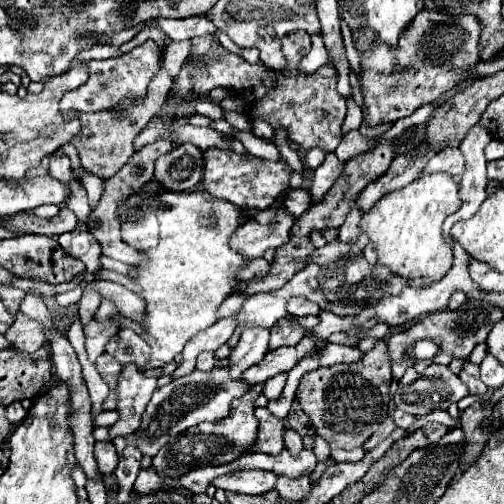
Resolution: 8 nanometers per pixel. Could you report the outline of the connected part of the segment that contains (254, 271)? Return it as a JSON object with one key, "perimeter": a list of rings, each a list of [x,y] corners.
{"perimeter":[[[260,257],[260,259],[252,259],[250,265],[246,265],[246,269],[242,269],[242,273],[238,273],[238,279],[240,281],[252,281],[252,279],[260,281],[268,273],[270,273],[270,263]]]}

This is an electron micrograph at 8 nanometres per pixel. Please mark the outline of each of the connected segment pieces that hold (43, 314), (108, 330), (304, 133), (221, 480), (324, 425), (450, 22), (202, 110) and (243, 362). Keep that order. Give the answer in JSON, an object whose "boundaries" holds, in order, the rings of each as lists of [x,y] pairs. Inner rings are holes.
{"boundaries":[[[[28,291],[28,293],[26,293],[26,297],[24,297],[22,303],[20,303],[20,311],[26,313],[28,317],[34,317],[34,319],[46,323],[46,325],[50,323],[50,311],[48,311],[48,307],[44,305],[42,297],[40,297],[38,293],[34,293],[34,291]]],[[[114,317],[104,319],[104,321],[90,321],[90,325],[84,327],[84,335],[86,335],[86,351],[90,361],[96,361],[98,355],[102,355],[104,345],[108,343],[108,339],[122,327],[122,323]]],[[[294,31],[294,33],[288,33],[282,41],[282,51],[286,55],[286,59],[290,59],[290,69],[286,73],[274,73],[272,69],[266,69],[266,65],[262,63],[256,63],[256,65],[250,65],[246,63],[242,57],[234,55],[234,53],[224,49],[218,39],[212,39],[212,37],[194,37],[192,39],[192,55],[188,57],[188,61],[196,63],[192,65],[192,86],[191,91],[193,93],[208,93],[210,89],[214,87],[228,87],[232,91],[238,91],[238,97],[244,101],[244,107],[246,107],[246,113],[248,117],[252,115],[260,115],[264,117],[272,127],[282,127],[288,131],[290,139],[294,143],[298,143],[302,149],[312,149],[312,147],[320,147],[324,151],[334,151],[342,139],[342,133],[340,133],[340,125],[346,117],[346,99],[342,95],[338,95],[336,91],[336,71],[332,67],[322,67],[318,69],[316,73],[312,75],[304,75],[304,73],[294,73],[294,65],[298,63],[298,59],[302,59],[308,51],[310,51],[310,35],[306,31]]],[[[236,471],[232,475],[224,475],[214,479],[214,487],[224,489],[224,491],[238,491],[238,493],[248,493],[248,495],[262,495],[266,491],[272,491],[276,487],[278,475],[272,471]]],[[[378,339],[374,349],[364,353],[358,363],[340,363],[330,371],[310,371],[302,377],[296,397],[300,399],[302,411],[310,417],[318,435],[322,435],[330,449],[354,449],[378,429],[380,421],[388,415],[390,403],[390,357],[386,353],[384,339]]],[[[422,7],[414,21],[400,33],[396,47],[376,39],[368,51],[360,53],[360,81],[364,97],[362,123],[366,127],[394,123],[464,83],[482,61],[480,33],[482,23],[476,15],[456,17]]],[[[200,101],[200,103],[196,103],[194,111],[200,115],[210,117],[212,121],[222,121],[222,119],[226,119],[226,117],[224,117],[224,109],[222,109],[218,103],[214,103],[214,101]]],[[[250,327],[242,331],[242,337],[230,355],[230,367],[234,369],[234,377],[240,377],[248,367],[262,361],[262,357],[268,353],[268,339],[270,331],[264,327]]]]}

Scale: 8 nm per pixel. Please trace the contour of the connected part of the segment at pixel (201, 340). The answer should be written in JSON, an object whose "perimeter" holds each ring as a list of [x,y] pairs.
{"perimeter":[[[232,315],[232,317],[220,319],[216,325],[212,325],[210,329],[206,329],[206,333],[198,333],[198,337],[194,337],[194,341],[188,341],[186,349],[182,351],[184,361],[182,361],[182,363],[178,365],[178,369],[174,371],[174,377],[188,375],[188,373],[194,369],[196,357],[198,357],[202,351],[216,351],[220,345],[228,343],[228,339],[232,337],[236,325],[238,325],[236,315]]]}

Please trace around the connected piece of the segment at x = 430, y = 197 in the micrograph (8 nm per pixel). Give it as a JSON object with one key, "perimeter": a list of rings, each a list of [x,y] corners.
{"perimeter":[[[450,173],[422,175],[418,181],[392,191],[378,199],[374,207],[362,215],[362,229],[376,243],[378,263],[390,267],[402,277],[426,277],[430,281],[442,279],[452,267],[452,243],[442,237],[444,219],[462,205],[460,187]]]}

